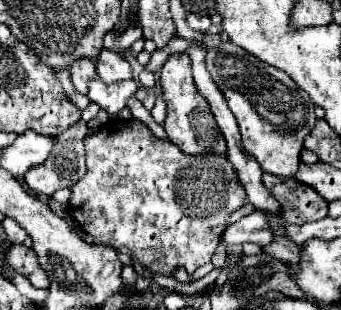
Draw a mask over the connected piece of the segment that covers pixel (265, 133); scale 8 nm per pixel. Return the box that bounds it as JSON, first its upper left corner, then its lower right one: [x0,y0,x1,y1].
[206,41,316,177]

